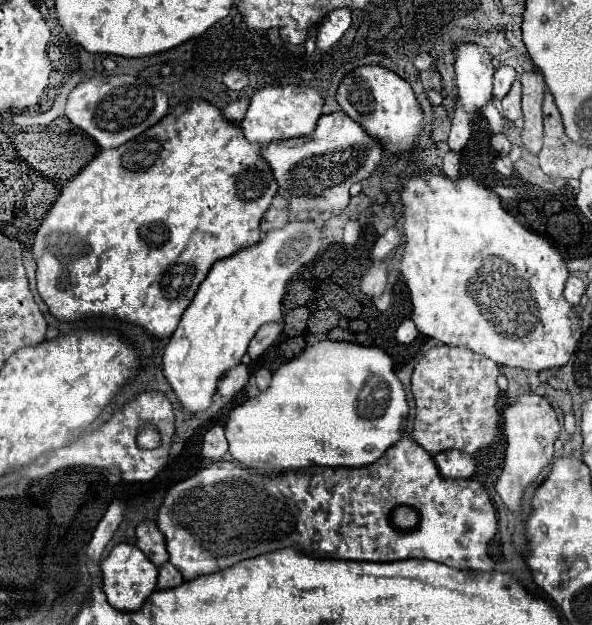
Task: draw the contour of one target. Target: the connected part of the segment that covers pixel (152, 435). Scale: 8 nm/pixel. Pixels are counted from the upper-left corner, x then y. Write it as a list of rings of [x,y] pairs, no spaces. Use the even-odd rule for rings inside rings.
[[[144,427],[144,429],[140,429],[138,445],[144,447],[144,449],[152,449],[152,447],[160,445],[160,437],[156,435],[156,429],[154,429],[154,427]]]

